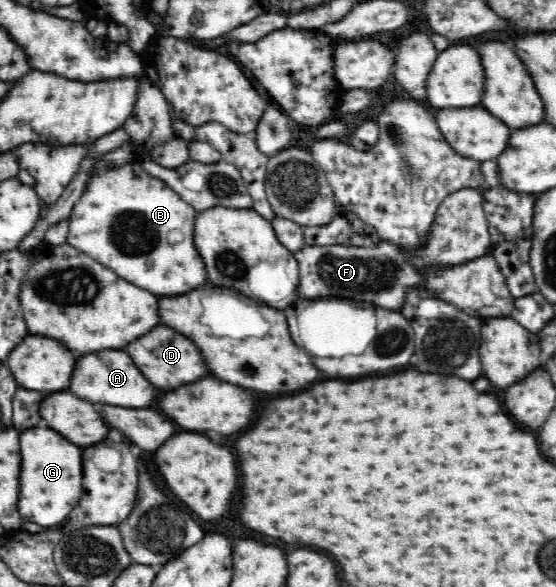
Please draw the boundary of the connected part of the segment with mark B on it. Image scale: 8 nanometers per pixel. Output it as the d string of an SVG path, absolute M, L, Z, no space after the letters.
M139 159L129 160L122 165L99 169L86 180L84 191L76 200L68 218L67 243L109 268L109 271L115 272L123 280L155 296L179 297L209 282L205 262L195 247L194 222L199 215L177 192L143 169Z

